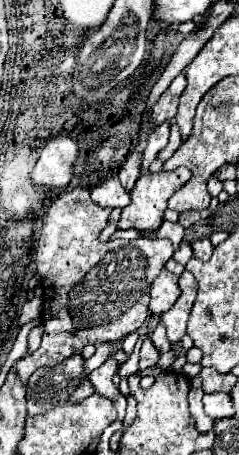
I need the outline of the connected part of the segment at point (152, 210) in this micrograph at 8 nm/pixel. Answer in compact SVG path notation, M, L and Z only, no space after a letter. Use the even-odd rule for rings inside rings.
M180 166L176 170L162 170L162 172L146 172L140 174L140 178L136 180L134 188L132 188L132 202L122 210L120 216L120 224L118 228L126 230L126 228L136 228L136 230L158 230L158 226L162 224L162 216L164 210L168 206L168 198L170 188L176 186L176 190L180 190L188 180L192 178L190 168Z

